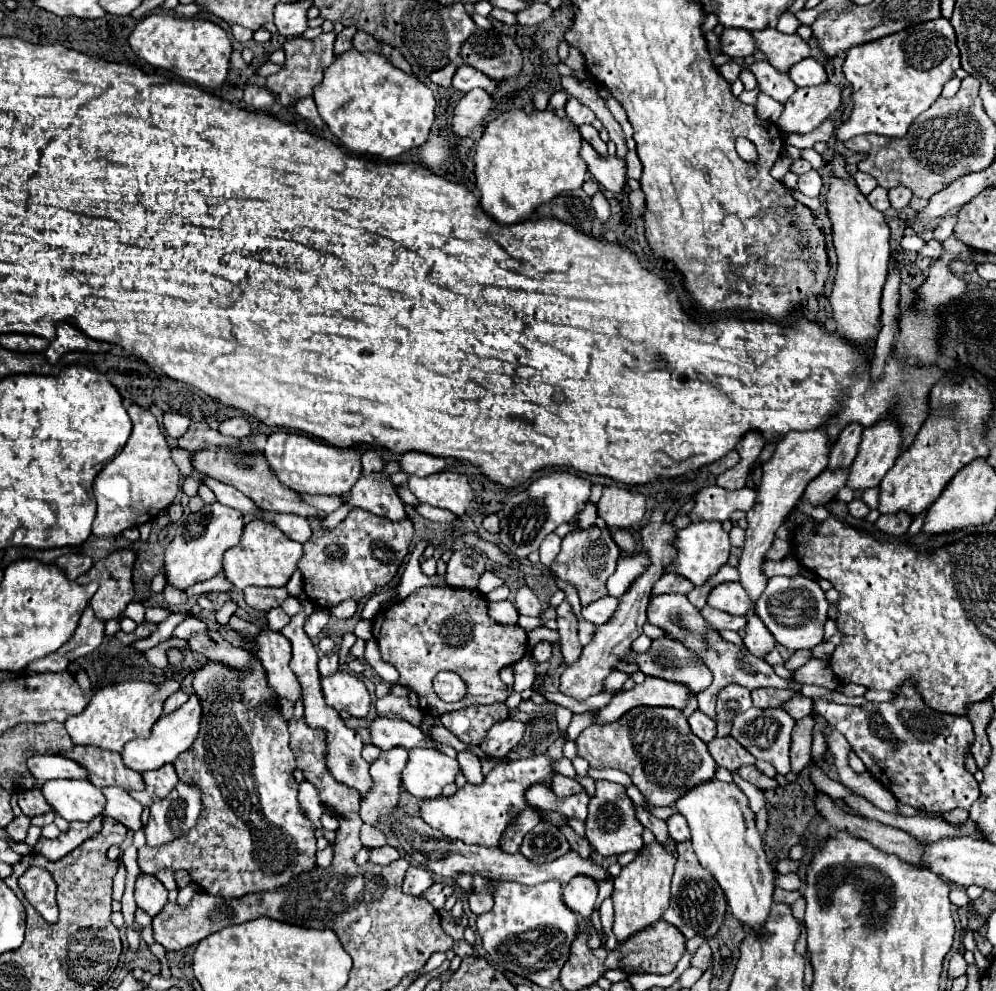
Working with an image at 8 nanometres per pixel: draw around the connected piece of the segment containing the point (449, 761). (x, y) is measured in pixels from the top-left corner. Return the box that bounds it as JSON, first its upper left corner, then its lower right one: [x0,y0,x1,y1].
[403,749,461,799]

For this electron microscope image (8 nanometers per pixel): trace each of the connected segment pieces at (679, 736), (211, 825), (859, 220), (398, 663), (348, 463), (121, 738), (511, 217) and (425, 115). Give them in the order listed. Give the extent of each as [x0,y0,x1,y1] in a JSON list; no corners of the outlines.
[[575,707,717,807],[137,663,315,899],[825,177,891,347],[373,587,527,717],[265,431,361,495],[65,679,179,751],[475,111,587,225],[313,49,437,159]]

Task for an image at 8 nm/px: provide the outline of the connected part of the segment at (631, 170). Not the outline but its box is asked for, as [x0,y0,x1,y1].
[627,151,643,179]

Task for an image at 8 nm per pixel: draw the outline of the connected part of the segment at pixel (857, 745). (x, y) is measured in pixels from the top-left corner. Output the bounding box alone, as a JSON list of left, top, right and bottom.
[813,697,979,815]

